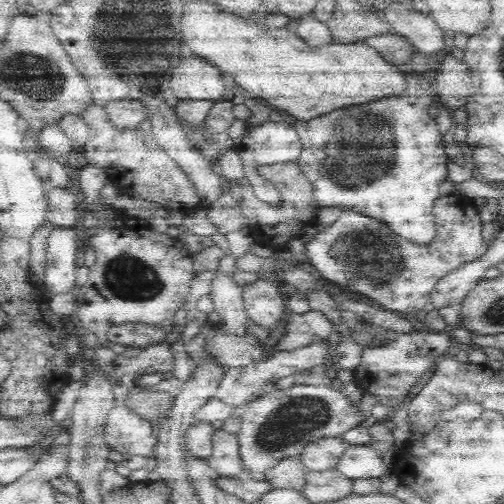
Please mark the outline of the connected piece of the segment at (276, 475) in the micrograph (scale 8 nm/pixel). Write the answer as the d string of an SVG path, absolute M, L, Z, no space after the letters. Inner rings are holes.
M296 457L282 458L274 466L263 470L264 481L272 489L294 489L301 492L304 486L305 470Z

